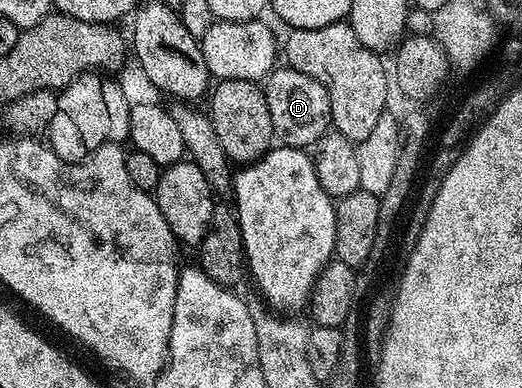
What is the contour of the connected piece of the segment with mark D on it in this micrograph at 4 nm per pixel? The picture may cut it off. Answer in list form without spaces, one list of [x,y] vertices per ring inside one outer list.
[[[275,68],[264,82],[274,137],[281,145],[310,148],[331,129],[330,101],[324,84],[299,70]]]

